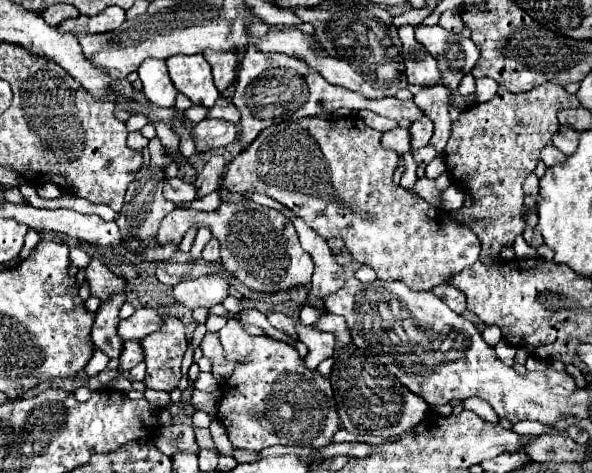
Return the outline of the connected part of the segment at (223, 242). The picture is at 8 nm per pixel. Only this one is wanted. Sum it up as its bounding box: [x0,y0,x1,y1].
[157,201,313,293]

